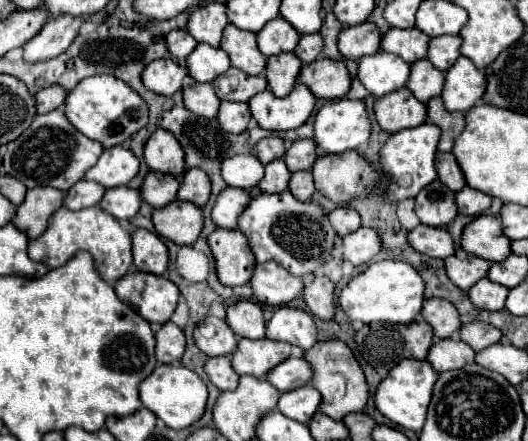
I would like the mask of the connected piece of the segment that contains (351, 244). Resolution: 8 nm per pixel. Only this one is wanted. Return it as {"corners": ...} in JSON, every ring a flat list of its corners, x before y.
{"corners":[[359,228,343,238,341,260,351,262,353,266,361,266,367,264,379,250,381,250,381,240,377,232,371,228]]}

